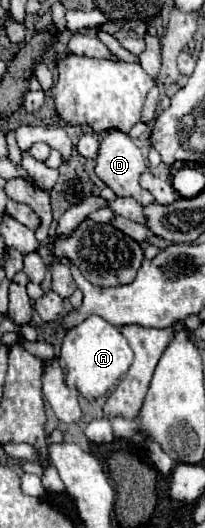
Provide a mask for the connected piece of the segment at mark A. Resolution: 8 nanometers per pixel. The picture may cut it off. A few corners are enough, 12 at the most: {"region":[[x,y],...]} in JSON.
{"region":[[100,316],[70,328],[68,386],[90,400],[128,372],[126,336]]}

